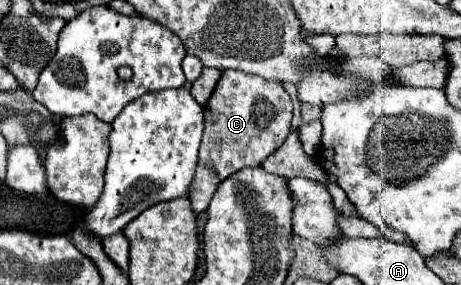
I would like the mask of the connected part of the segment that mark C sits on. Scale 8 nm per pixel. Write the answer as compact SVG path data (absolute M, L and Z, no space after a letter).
M226 69L222 71L210 101L204 105L204 117L206 123L200 145L200 161L188 195L196 213L210 205L220 181L242 167L260 165L284 143L290 133L292 101L280 81L268 81L258 75Z

